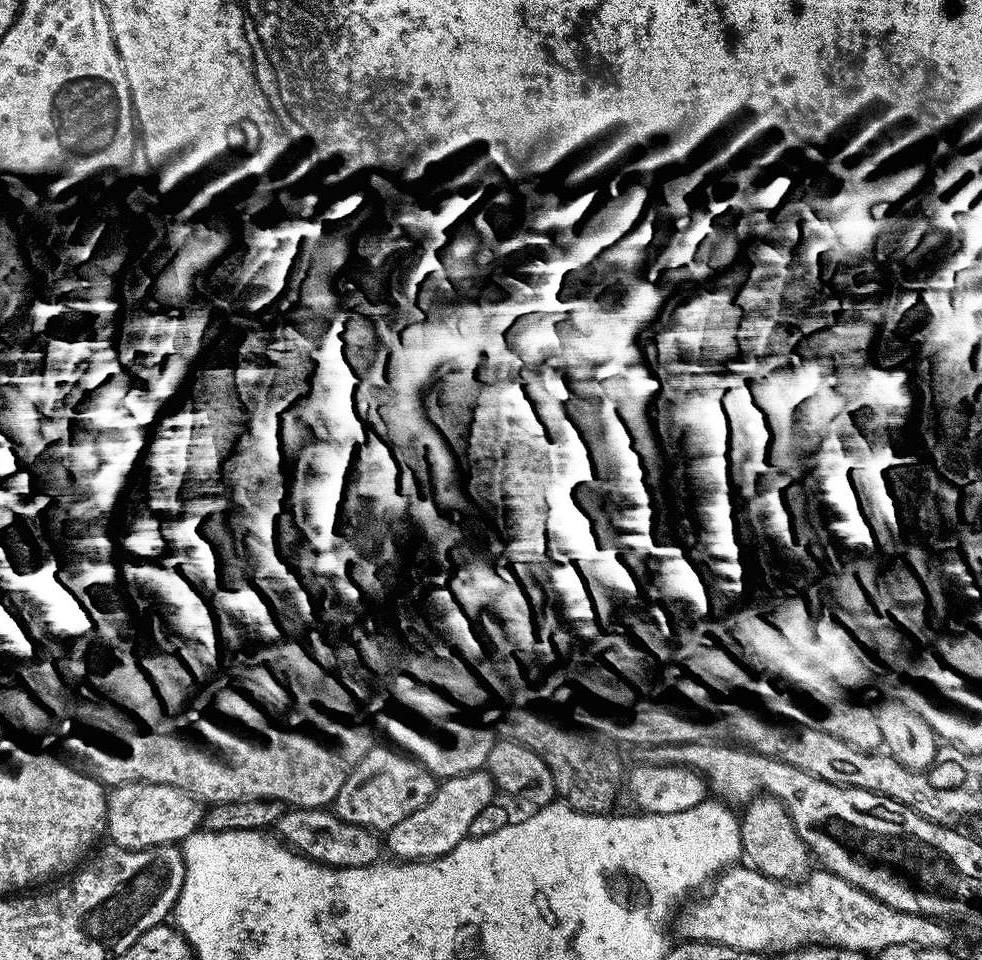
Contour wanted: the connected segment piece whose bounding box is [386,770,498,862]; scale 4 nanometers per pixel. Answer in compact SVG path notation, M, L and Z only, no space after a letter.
M477 770L475 772L467 772L461 776L450 776L441 779L436 792L422 807L414 810L414 814L409 814L408 817L402 818L402 822L398 822L398 826L388 829L386 833L387 851L389 848L396 855L393 857L400 862L433 860L439 856L445 856L450 850L454 850L454 846L458 846L463 840L468 839L470 822L474 822L474 818L478 818L478 814L482 814L482 810L486 810L486 806L493 803L495 796L492 795L497 795L497 792L496 785L492 783L492 775L486 770Z

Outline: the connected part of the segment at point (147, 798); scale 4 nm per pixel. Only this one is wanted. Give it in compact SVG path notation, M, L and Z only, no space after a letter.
M117 784L108 792L106 836L111 843L131 851L159 844L179 845L203 825L204 814L201 801L169 784Z

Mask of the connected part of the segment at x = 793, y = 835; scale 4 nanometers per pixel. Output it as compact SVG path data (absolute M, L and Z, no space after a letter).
M761 794L749 801L743 812L740 818L740 844L749 865L775 880L803 883L812 871L812 855L796 824L789 818L785 805L776 797Z

